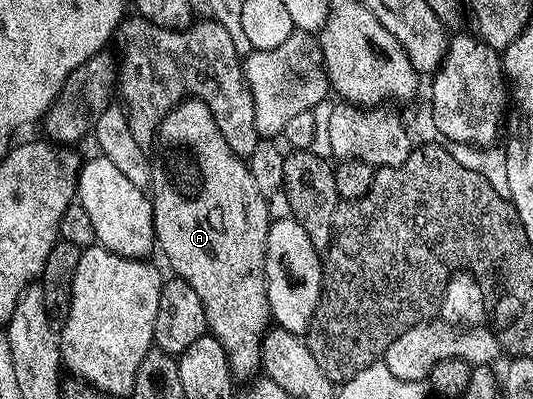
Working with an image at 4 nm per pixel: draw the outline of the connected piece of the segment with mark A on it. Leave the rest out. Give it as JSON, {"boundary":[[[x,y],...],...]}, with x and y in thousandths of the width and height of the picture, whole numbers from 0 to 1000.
{"boundary":[[[370,248],[336,253],[325,273],[319,273],[304,293],[302,308],[296,311],[295,353],[296,386],[291,393],[287,386],[285,393],[281,461],[278,466],[281,516],[289,521],[289,599],[295,622],[300,634],[304,624],[313,659],[326,672],[323,677],[325,692],[345,699],[345,709],[353,709],[353,719],[360,719],[360,729],[368,729],[375,759],[383,759],[383,789],[386,792],[386,820],[392,842],[403,845],[420,870],[424,887],[432,892],[433,935],[447,950],[454,950],[454,945],[462,945],[460,950],[475,947],[490,927],[492,840],[510,805],[507,772],[503,769],[503,729],[499,727],[499,602],[503,599],[503,579],[510,551],[503,499],[488,479],[488,469],[480,469],[480,449],[473,449],[467,411],[456,396],[445,393],[435,378],[435,368],[428,368],[428,358],[420,358],[420,338],[413,338],[413,318],[405,318],[398,278],[381,253]]]}

